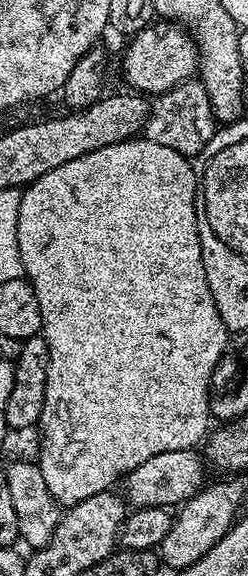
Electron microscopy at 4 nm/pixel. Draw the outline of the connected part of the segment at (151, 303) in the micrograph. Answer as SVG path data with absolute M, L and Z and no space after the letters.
M137 137L135 139L127 139L125 143L115 143L101 151L91 151L82 157L78 157L74 161L70 161L66 165L62 165L58 169L50 169L50 173L42 173L42 177L38 177L23 188L20 196L20 208L18 209L18 253L22 257L22 265L24 266L24 275L29 283L31 283L34 293L38 297L38 305L42 313L42 336L48 343L49 347L49 365L46 369L46 401L42 409L42 417L38 424L38 432L44 440L40 443L40 456L38 462L42 469L42 477L46 480L46 485L50 489L50 493L61 505L71 505L82 501L86 497L94 497L94 493L102 493L103 491L115 488L130 472L138 469L138 465L142 465L142 461L150 461L150 457L154 457L158 453L170 453L171 451L187 451L195 448L209 434L208 419L210 420L210 390L208 386L214 380L214 372L216 364L224 358L230 347L230 332L228 326L222 321L222 317L218 313L218 305L214 305L214 297L210 293L210 285L206 281L206 273L202 265L202 245L200 244L200 234L198 233L198 221L196 220L196 208L198 206L198 175L185 156L180 155L176 151L172 151L166 145L158 145L154 141Z

